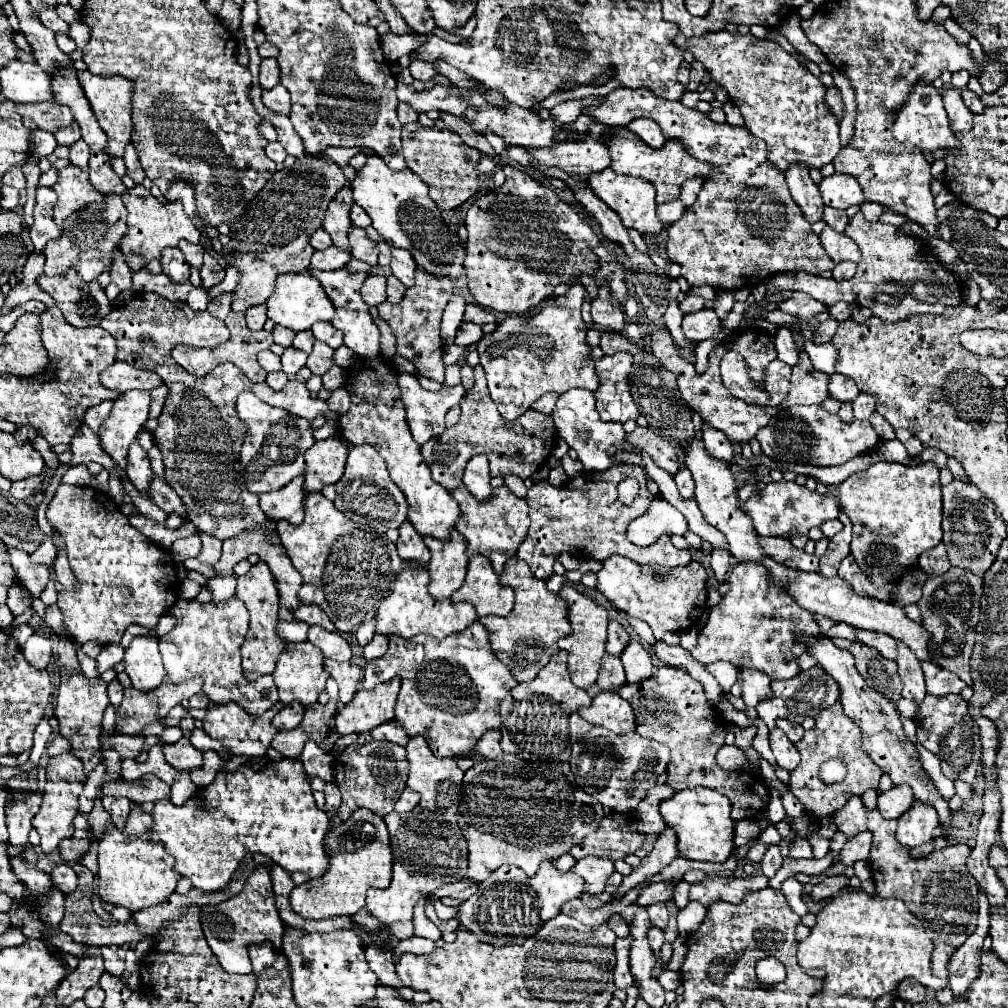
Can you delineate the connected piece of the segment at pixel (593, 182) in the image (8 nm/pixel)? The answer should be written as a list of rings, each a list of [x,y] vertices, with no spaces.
[[[605,169],[597,175],[589,175],[589,185],[595,191],[595,195],[599,199],[603,199],[615,213],[619,213],[621,221],[625,227],[633,227],[643,235],[655,235],[663,229],[661,221],[655,215],[655,187],[645,181],[645,179],[637,179],[637,177],[629,177],[629,175],[617,175],[613,169]]]

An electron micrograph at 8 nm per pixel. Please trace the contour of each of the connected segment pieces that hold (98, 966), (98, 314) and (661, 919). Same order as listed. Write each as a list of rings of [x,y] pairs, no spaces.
[[[91,947],[85,951],[85,955],[79,959],[79,965],[75,971],[71,971],[55,989],[55,997],[59,1007],[69,1007],[75,1001],[83,999],[85,991],[93,987],[103,973],[103,957],[97,947]]]
[[[67,271],[59,277],[41,275],[37,283],[55,299],[63,317],[73,327],[99,325],[101,319],[111,311],[111,301],[101,285],[95,279],[83,283],[77,271]]]
[[[655,903],[655,905],[649,905],[647,907],[647,913],[649,913],[649,919],[655,927],[659,929],[665,929],[667,927],[667,905],[665,903]]]

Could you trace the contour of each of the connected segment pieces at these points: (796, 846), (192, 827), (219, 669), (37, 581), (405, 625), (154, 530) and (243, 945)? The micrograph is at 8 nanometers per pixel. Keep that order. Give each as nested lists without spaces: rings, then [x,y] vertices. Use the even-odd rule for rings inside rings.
[[[793,841],[793,843],[789,845],[789,857],[791,857],[791,859],[799,859],[799,857],[813,857],[809,841]]]
[[[283,757],[278,761],[269,760],[269,765],[258,770],[241,765],[235,773],[217,773],[215,781],[183,807],[175,807],[171,801],[163,799],[155,803],[151,815],[155,819],[151,827],[151,839],[165,845],[165,849],[175,857],[175,871],[181,877],[187,877],[193,887],[201,891],[219,891],[227,887],[247,851],[263,853],[285,871],[301,871],[311,879],[323,877],[329,865],[323,849],[323,837],[331,821],[327,813],[317,809],[311,783],[300,760],[293,761]]]
[[[237,597],[225,603],[199,603],[179,599],[173,605],[173,615],[177,617],[175,627],[159,637],[159,651],[167,675],[173,683],[185,683],[193,677],[203,679],[203,695],[209,703],[239,703],[245,711],[265,713],[277,703],[277,687],[273,677],[259,677],[257,681],[247,681],[241,667],[241,643],[249,631],[249,611]]]
[[[7,547],[13,571],[19,579],[19,583],[31,593],[31,597],[39,597],[49,581],[49,569],[47,565],[39,565],[31,561],[31,555],[27,551],[21,551],[17,547]]]
[[[409,567],[397,575],[391,593],[383,599],[375,613],[375,633],[381,635],[399,635],[399,637],[415,637],[419,633],[431,635],[435,639],[445,639],[451,633],[461,633],[465,627],[469,627],[477,615],[475,609],[469,603],[451,603],[449,599],[445,601],[435,601],[427,593],[429,585],[429,573],[423,567]]]
[[[135,513],[135,517],[131,517],[129,523],[131,523],[135,529],[139,529],[147,539],[151,539],[153,543],[157,543],[157,545],[163,547],[163,549],[169,549],[169,547],[173,545],[173,541],[177,541],[177,539],[181,539],[181,537],[187,537],[187,535],[193,535],[193,533],[197,531],[197,529],[193,527],[193,523],[189,523],[189,521],[185,521],[179,529],[171,531],[171,529],[167,529],[167,527],[161,525],[161,523],[153,523],[153,521],[141,517],[139,513]]]
[[[257,865],[253,875],[245,881],[241,893],[219,905],[201,907],[201,925],[211,951],[215,953],[217,961],[227,973],[239,973],[239,975],[251,973],[251,961],[247,949],[253,943],[271,941],[277,947],[277,951],[281,951],[281,937],[285,925],[275,905],[275,893],[271,887],[269,869],[265,865]]]

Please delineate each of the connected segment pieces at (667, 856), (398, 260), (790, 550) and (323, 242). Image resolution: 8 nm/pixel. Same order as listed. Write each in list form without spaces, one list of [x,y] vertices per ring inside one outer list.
[[[665,827],[665,831],[659,835],[653,851],[641,859],[641,865],[633,869],[633,873],[629,877],[623,879],[621,887],[617,889],[615,897],[621,897],[623,893],[627,893],[631,887],[639,885],[641,881],[645,881],[647,877],[659,873],[663,867],[667,867],[673,859],[677,857],[677,837],[673,835],[671,827]]]
[[[391,249],[391,255],[393,255],[393,257],[391,257],[393,275],[395,275],[405,287],[413,287],[417,263],[413,263],[413,257],[409,255],[409,251],[405,251],[405,249]]]
[[[759,537],[759,543],[765,549],[765,555],[775,559],[777,563],[803,571],[819,571],[819,559],[815,555],[795,549],[787,537]]]
[[[317,229],[313,233],[313,249],[325,249],[325,247],[331,247],[331,237],[325,229]]]

